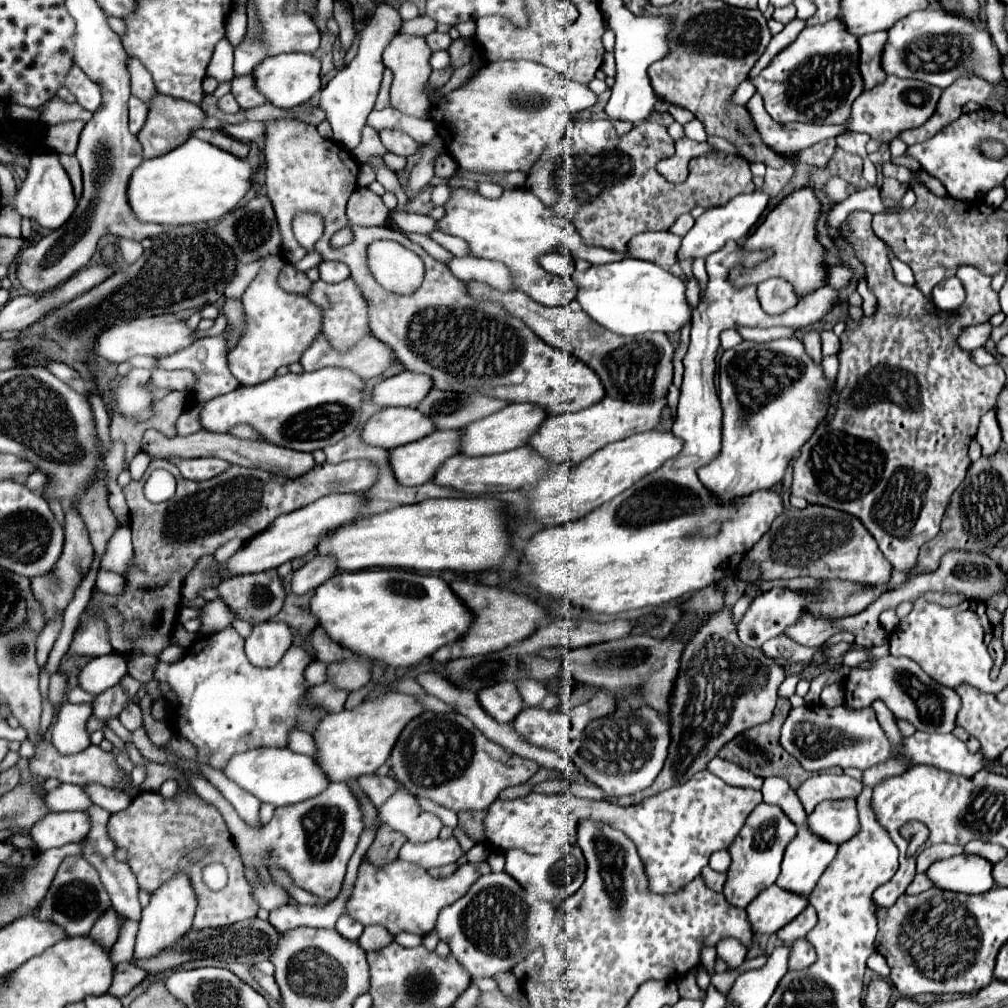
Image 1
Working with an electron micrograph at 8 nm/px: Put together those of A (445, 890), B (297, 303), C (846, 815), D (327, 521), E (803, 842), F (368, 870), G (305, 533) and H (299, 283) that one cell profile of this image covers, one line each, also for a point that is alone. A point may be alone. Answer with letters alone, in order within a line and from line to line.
A F
B
C
D G
E
H

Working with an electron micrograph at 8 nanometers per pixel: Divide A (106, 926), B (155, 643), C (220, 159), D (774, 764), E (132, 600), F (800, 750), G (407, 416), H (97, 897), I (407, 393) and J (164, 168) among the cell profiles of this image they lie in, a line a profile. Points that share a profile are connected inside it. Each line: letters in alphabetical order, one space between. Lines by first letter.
A
B E
C J
D
F
G
H
I

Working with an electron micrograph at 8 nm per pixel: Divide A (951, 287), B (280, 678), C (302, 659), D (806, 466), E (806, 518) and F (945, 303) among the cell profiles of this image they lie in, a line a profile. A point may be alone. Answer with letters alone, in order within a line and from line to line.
A F
B C
D
E

